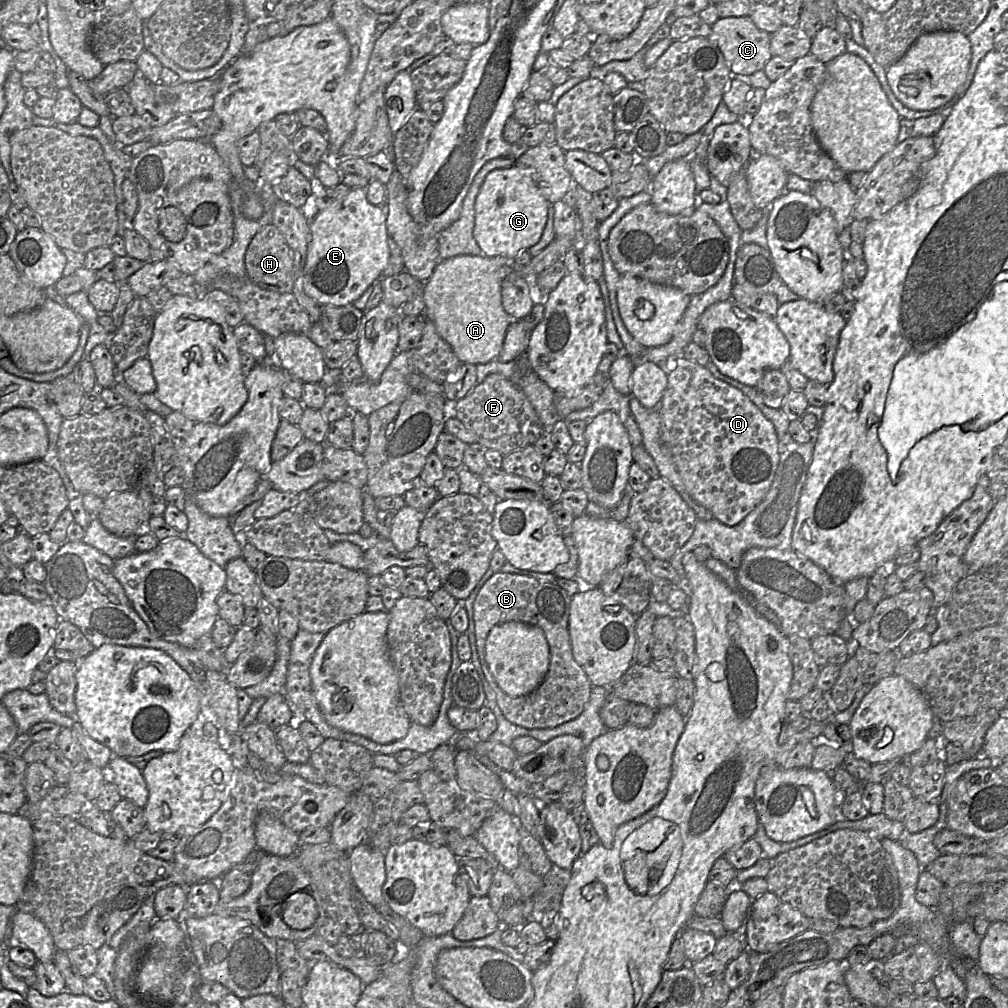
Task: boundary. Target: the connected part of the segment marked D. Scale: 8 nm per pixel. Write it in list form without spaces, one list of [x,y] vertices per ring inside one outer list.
[[[681,356],[668,367],[666,373],[668,374],[667,388],[660,404],[657,406],[661,418],[662,444],[672,457],[690,496],[709,510],[713,517],[721,523],[727,526],[737,525],[762,501],[773,482],[779,464],[778,438],[775,428],[772,422],[762,414],[758,407],[746,395],[730,384],[715,378],[706,366],[699,365]]]

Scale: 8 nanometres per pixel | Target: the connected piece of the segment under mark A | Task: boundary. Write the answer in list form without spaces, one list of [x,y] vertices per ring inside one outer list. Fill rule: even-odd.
[[[554,239],[525,265],[496,256],[458,255],[440,260],[423,286],[425,316],[434,323],[437,333],[451,346],[460,362],[474,365],[489,363],[498,358],[512,321],[502,305],[504,278],[512,272],[517,273],[527,281],[533,303],[545,305],[547,294],[534,288],[537,276],[554,262],[563,261],[567,250],[574,245],[581,243],[576,239]]]

